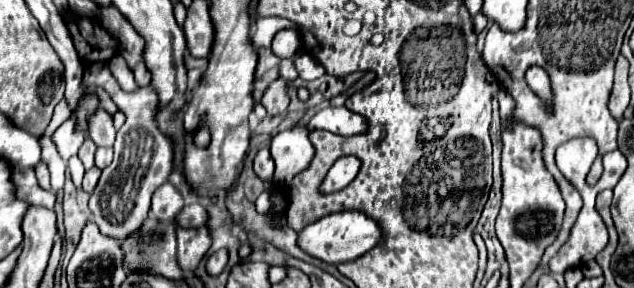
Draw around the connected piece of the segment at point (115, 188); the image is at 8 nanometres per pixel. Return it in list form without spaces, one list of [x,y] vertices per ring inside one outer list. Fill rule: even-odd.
[[[107,63],[88,64],[82,84],[86,88],[103,88],[126,114],[126,122],[118,130],[114,142],[114,160],[102,170],[98,186],[90,196],[90,212],[100,232],[124,240],[130,232],[138,232],[138,228],[142,228],[142,220],[146,220],[150,212],[150,198],[154,190],[164,184],[172,172],[172,142],[156,128],[154,114],[158,98],[152,88],[140,88],[128,94],[119,87]]]

